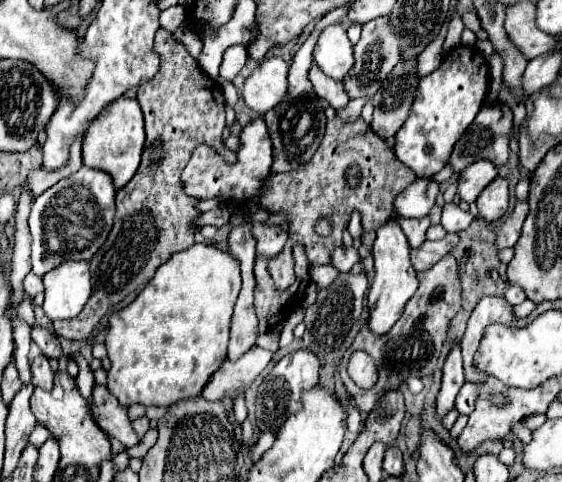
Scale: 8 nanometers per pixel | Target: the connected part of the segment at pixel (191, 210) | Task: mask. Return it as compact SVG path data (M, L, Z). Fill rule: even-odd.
M157 31L153 49L161 57L161 67L153 79L143 81L137 89L137 101L141 103L147 131L143 159L135 177L117 191L113 229L91 259L93 291L89 301L77 317L53 323L55 333L65 339L87 339L113 305L129 293L145 287L153 279L157 267L163 265L173 253L195 243L191 219L199 215L195 209L197 199L187 197L179 183L179 175L191 159L193 147L197 147L197 143L209 143L211 147L217 147L227 161L235 161L235 153L221 141L225 127L225 99L219 83L201 71L199 63L189 55L185 45L179 43L169 31Z

